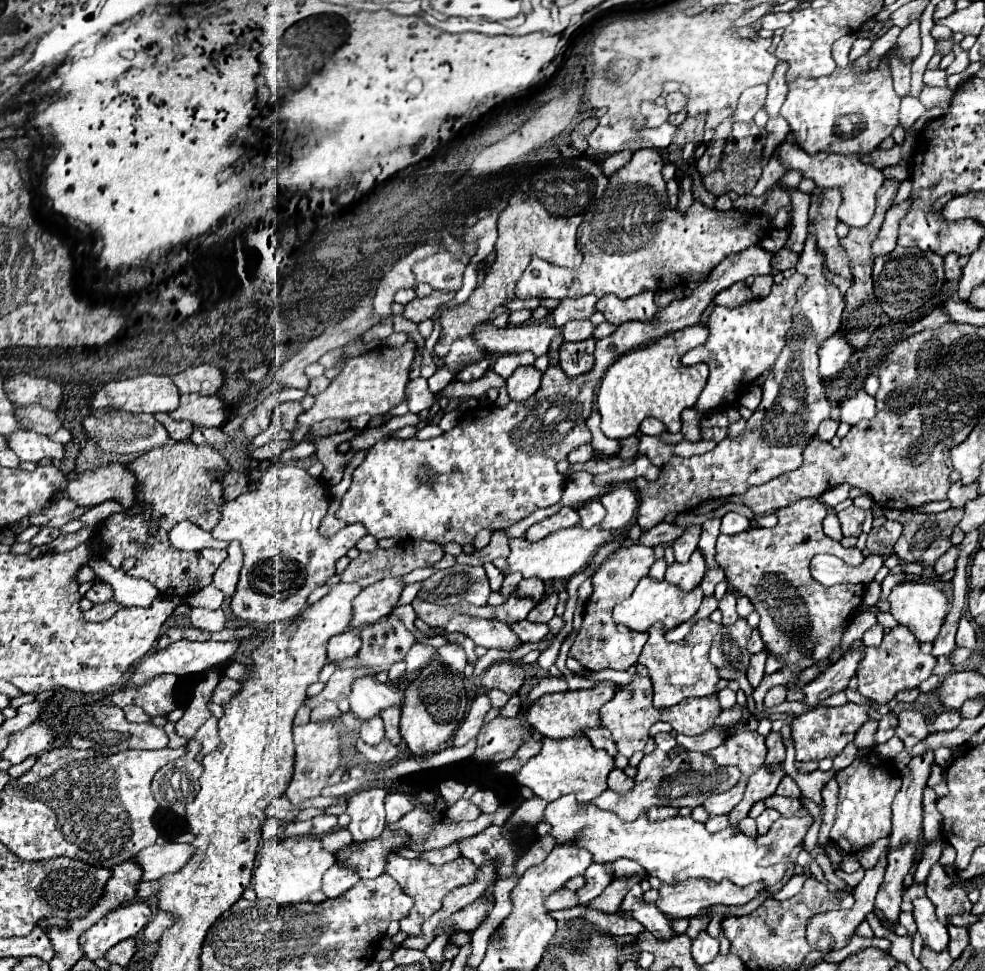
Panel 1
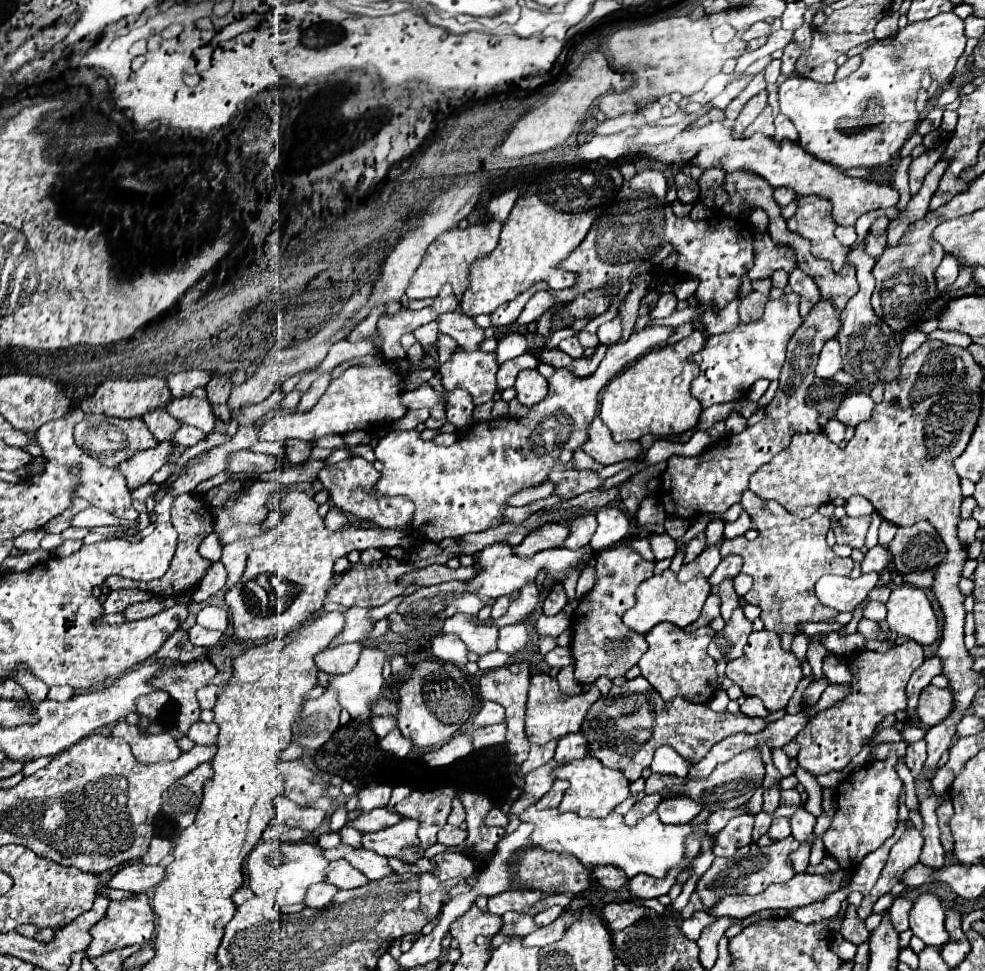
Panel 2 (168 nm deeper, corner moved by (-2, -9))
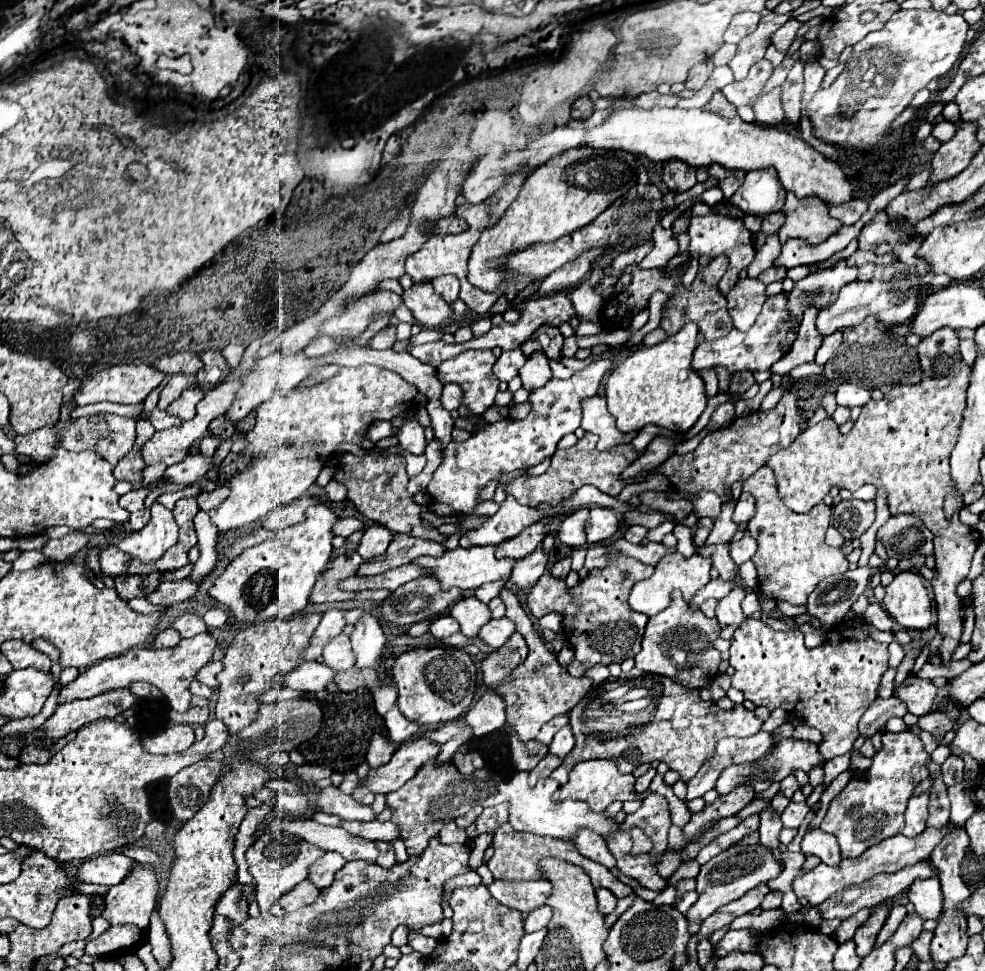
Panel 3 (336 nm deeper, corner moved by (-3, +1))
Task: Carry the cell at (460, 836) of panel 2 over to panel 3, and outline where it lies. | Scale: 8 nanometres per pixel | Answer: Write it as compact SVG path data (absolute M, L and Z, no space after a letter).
M453 821L451 823L447 823L443 829L441 829L441 833L439 833L439 841L441 843L467 843L467 833L465 833L465 829L461 829L461 827L457 827Z

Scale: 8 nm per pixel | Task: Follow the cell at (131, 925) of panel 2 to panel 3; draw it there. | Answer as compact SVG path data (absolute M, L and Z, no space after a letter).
M135 863L129 877L119 885L109 887L105 895L105 911L103 917L111 921L111 925L137 925L145 929L149 925L149 917L157 905L157 875L155 865Z

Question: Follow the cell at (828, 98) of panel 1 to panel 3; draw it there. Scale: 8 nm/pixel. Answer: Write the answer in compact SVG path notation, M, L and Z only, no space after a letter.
M899 9L879 31L853 45L845 71L829 89L817 91L809 105L815 135L839 147L867 149L883 139L891 121L931 79L943 77L961 57L967 43L967 21L941 11Z

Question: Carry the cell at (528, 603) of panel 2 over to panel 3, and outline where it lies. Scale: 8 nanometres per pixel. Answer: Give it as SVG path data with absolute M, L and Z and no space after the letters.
M539 545L537 551L533 551L531 555L517 561L517 565L513 567L513 573L511 573L511 583L515 583L519 589L531 589L543 575L547 561L549 561L549 555L543 549L543 545Z

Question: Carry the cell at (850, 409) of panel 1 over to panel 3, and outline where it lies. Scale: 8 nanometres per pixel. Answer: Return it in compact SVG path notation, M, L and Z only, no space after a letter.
M841 383L837 387L837 405L843 407L863 407L871 399L871 391L853 383Z

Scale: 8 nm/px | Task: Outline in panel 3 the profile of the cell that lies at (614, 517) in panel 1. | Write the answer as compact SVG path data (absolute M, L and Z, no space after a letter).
M593 507L587 521L587 543L595 545L609 541L617 531L617 525L619 525L619 517L615 515L613 509Z

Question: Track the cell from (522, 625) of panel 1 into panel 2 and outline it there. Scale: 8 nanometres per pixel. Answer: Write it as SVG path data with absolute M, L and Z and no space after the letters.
M518 623L518 625L508 625L508 627L502 627L500 629L500 635L498 635L498 649L504 651L504 653L514 653L514 651L520 651L528 645L528 631L526 631L526 625L524 623Z

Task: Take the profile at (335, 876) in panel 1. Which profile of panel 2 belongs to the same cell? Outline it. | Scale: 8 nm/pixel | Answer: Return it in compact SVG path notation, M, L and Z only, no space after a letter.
M316 883L308 889L308 895L306 895L306 905L308 907L324 907L332 901L332 897L338 893L338 887L332 887L330 883Z

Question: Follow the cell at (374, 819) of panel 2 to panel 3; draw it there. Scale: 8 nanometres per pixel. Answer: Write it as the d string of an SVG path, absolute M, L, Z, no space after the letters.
M327 787L317 793L317 807L325 813L337 815L341 819L357 819L357 821L373 821L375 813L371 807L357 803L351 795L341 793L339 787Z

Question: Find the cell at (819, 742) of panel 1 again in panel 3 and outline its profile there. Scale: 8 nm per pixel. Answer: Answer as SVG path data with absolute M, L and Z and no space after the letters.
M745 619L731 637L729 663L735 667L733 687L743 691L745 699L757 707L783 707L791 715L801 715L807 725L823 733L821 757L833 759L853 749L859 737L857 723L877 699L881 675L887 671L887 657L887 645L871 637L847 639L829 629L827 639L819 647L807 649L799 629L773 631L763 621Z

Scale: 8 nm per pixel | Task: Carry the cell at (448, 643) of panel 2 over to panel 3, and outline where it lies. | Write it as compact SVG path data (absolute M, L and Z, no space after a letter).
M443 615L443 617L437 617L431 623L429 631L431 631L433 637L449 637L449 635L453 635L453 633L459 631L459 625L457 625L457 621L453 621L453 617Z

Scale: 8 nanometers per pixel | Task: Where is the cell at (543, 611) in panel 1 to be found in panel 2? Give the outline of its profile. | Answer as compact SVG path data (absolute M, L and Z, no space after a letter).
M556 585L556 587L550 591L550 595L546 597L546 601L544 601L544 607L542 607L542 609L544 609L544 615L552 617L552 615L560 613L566 603L568 603L568 599L566 599L566 593L564 593L562 585Z

